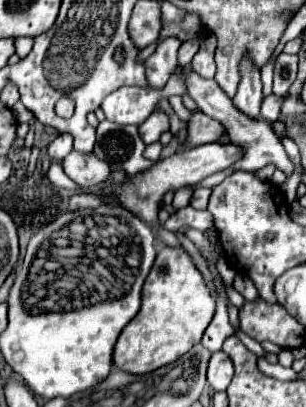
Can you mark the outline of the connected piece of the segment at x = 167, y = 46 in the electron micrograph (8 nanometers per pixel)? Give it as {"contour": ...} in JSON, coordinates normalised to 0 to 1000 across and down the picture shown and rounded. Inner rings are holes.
{"contour":[[[539,91],[520,101],[507,130],[474,150],[480,160],[480,194],[487,209],[507,219],[533,219],[552,184],[578,165],[578,120],[592,101],[578,91]]]}

